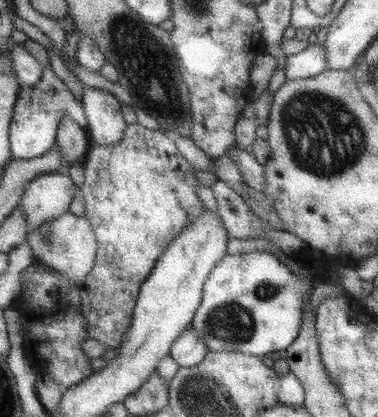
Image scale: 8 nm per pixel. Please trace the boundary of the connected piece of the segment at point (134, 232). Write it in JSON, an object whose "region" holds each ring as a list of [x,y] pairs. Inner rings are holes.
{"region":[[[138,123],[128,124],[118,144],[90,146],[83,160],[85,181],[79,187],[86,203],[83,217],[88,219],[95,232],[97,259],[82,286],[81,310],[87,318],[87,336],[108,349],[120,346],[131,323],[141,284],[150,276],[156,261],[197,216],[205,213],[206,208],[198,197],[200,182],[192,169],[173,136]]]}

